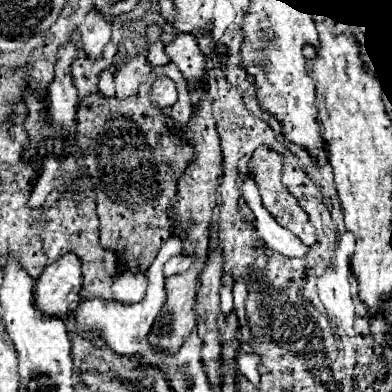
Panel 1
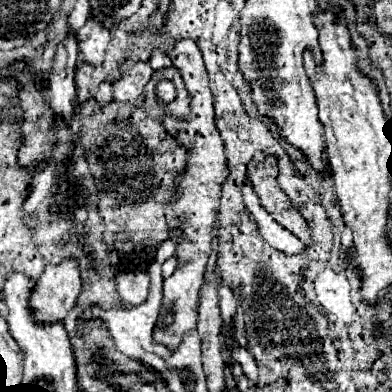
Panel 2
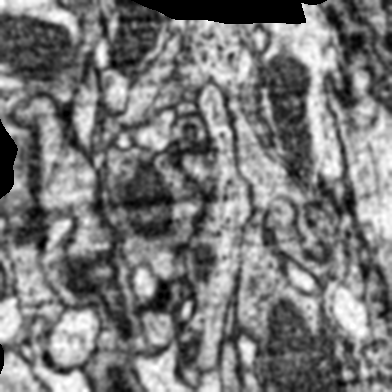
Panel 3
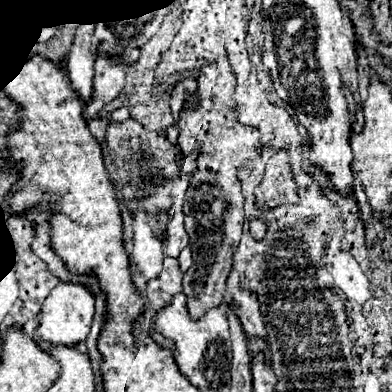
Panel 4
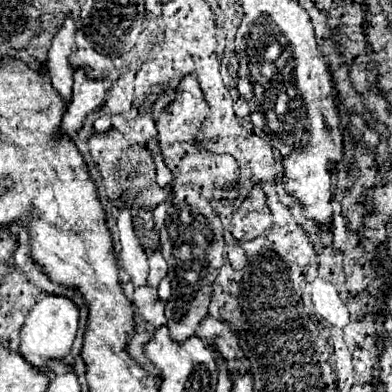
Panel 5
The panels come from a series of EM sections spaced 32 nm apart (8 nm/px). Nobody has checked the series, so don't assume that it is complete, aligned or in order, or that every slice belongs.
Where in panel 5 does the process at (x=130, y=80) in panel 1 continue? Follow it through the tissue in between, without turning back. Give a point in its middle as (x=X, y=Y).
(x=141, y=131)

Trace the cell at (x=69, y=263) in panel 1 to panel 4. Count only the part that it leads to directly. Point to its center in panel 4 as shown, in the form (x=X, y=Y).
(x=67, y=316)

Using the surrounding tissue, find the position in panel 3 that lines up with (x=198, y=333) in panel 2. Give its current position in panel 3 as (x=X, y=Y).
(x=218, y=375)

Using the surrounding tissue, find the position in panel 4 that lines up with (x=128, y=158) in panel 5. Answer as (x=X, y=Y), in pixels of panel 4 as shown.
(x=146, y=152)

